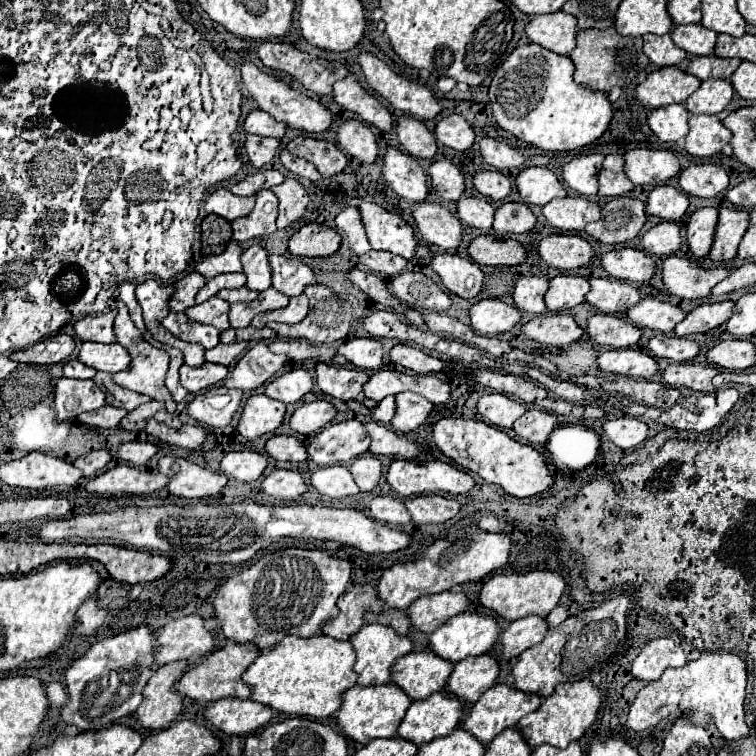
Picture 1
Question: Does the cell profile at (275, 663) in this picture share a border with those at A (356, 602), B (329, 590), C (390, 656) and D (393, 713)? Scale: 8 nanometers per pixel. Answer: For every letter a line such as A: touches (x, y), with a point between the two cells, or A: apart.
A: touches (333, 638)
B: touches (290, 635)
C: touches (354, 661)
D: touches (340, 698)

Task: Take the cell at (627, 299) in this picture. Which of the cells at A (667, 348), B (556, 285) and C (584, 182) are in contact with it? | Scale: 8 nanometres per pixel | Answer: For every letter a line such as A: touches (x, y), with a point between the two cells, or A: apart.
A: apart
B: touches (589, 289)
C: apart

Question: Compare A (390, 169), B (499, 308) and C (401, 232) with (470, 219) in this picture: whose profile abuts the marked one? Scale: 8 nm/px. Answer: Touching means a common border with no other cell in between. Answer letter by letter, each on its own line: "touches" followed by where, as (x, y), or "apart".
A: apart
B: apart
C: apart

